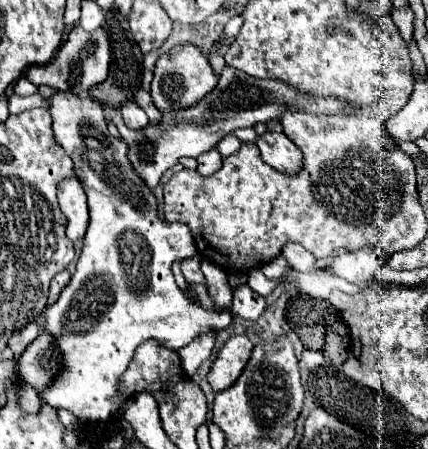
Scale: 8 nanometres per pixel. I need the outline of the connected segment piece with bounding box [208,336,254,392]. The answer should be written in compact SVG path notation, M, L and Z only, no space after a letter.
M232 336L224 348L218 352L218 358L214 360L210 372L208 372L208 382L214 392L220 392L228 386L232 386L238 376L242 374L250 352L254 344L246 336Z

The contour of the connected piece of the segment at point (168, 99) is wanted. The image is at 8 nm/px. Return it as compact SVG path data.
M182 44L168 54L168 62L164 62L164 54L158 58L150 94L160 112L170 112L170 110L178 110L178 108L196 104L200 98L204 98L216 86L216 80L218 80L218 76L214 74L210 60L202 54L202 50L192 44Z

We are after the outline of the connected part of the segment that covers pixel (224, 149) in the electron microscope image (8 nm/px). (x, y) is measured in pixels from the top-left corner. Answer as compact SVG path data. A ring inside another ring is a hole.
M228 134L226 138L222 138L222 142L218 142L216 148L218 148L218 152L222 152L222 156L230 156L236 150L240 150L240 146L242 146L242 140L236 138L234 134Z

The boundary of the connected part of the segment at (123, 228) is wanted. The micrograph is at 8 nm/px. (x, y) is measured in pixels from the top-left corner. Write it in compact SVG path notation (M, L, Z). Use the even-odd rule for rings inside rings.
M62 90L50 96L48 102L54 138L70 154L76 176L84 184L90 206L90 226L86 230L84 248L78 258L72 280L60 292L60 298L52 306L46 306L46 310L42 312L44 320L38 322L40 332L50 334L62 354L60 372L38 394L44 404L56 410L70 410L80 424L114 422L120 416L120 408L130 398L130 394L122 390L120 378L126 366L130 364L130 358L134 358L134 350L142 342L156 340L170 350L180 350L182 346L190 344L200 332L206 332L210 328L226 328L232 323L234 315L230 310L218 314L214 310L204 310L188 296L184 296L182 290L176 286L170 264L174 260L184 260L196 254L194 238L188 226L168 224L158 218L156 198L134 174L126 158L126 144L108 132L108 122L104 118L102 104L96 98L80 98Z

